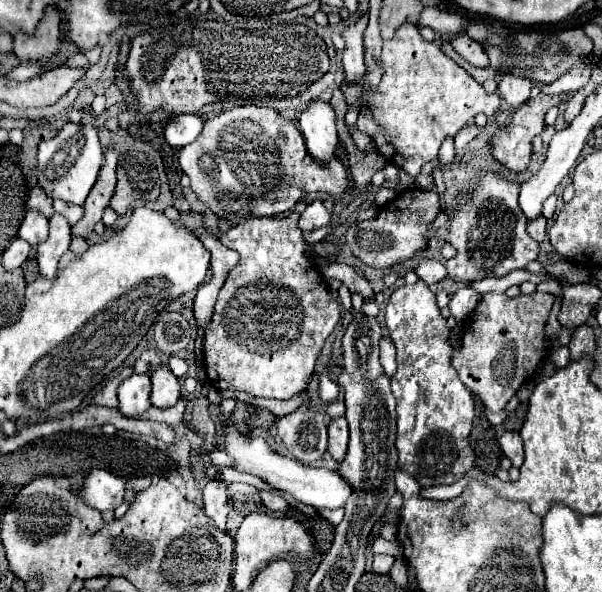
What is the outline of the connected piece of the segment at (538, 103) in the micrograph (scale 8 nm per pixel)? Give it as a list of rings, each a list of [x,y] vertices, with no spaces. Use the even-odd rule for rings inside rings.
[[[539,93],[535,99],[529,99],[523,107],[519,107],[513,113],[511,125],[507,125],[507,127],[495,131],[495,135],[491,135],[489,145],[491,145],[493,159],[499,161],[503,167],[507,167],[511,173],[525,171],[527,165],[529,165],[529,161],[531,161],[531,153],[533,153],[531,139],[543,131],[543,127],[545,127],[543,117],[545,117],[547,109],[553,107],[553,105],[557,105],[561,99],[563,99],[563,95],[545,95],[545,93]]]

